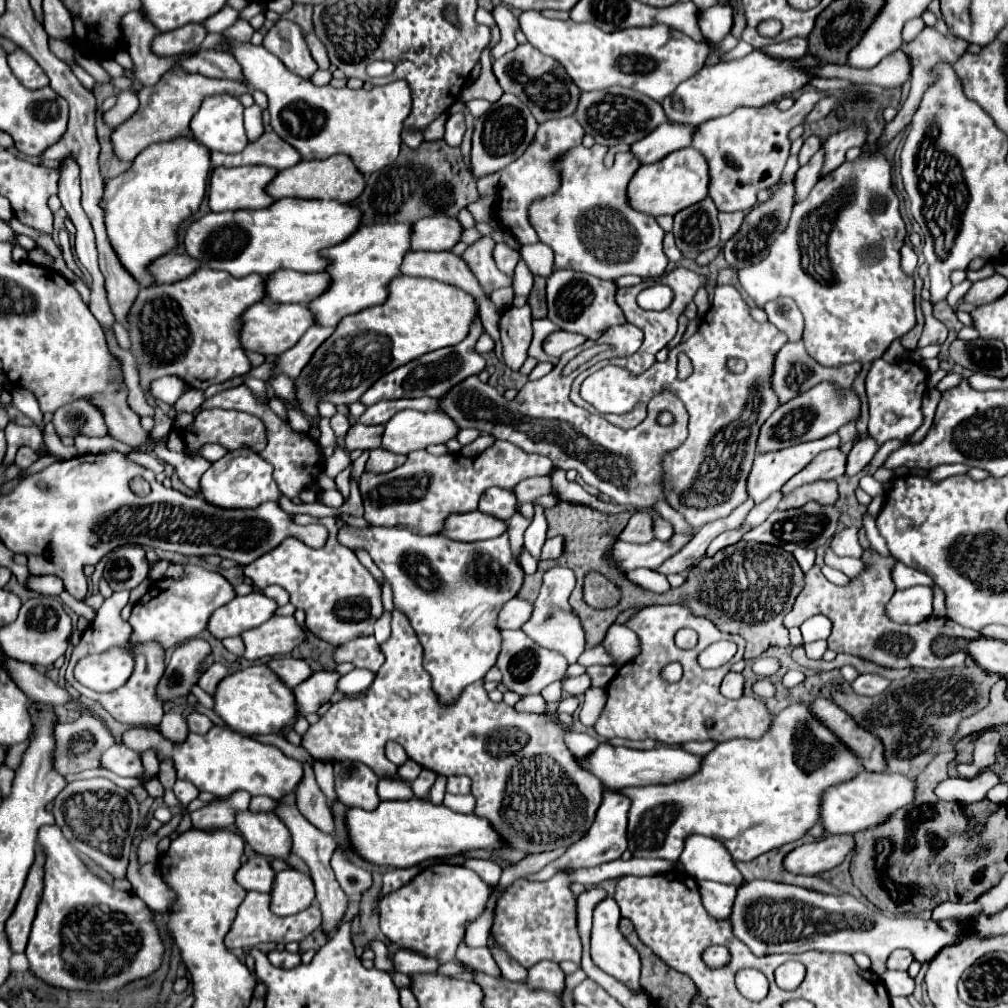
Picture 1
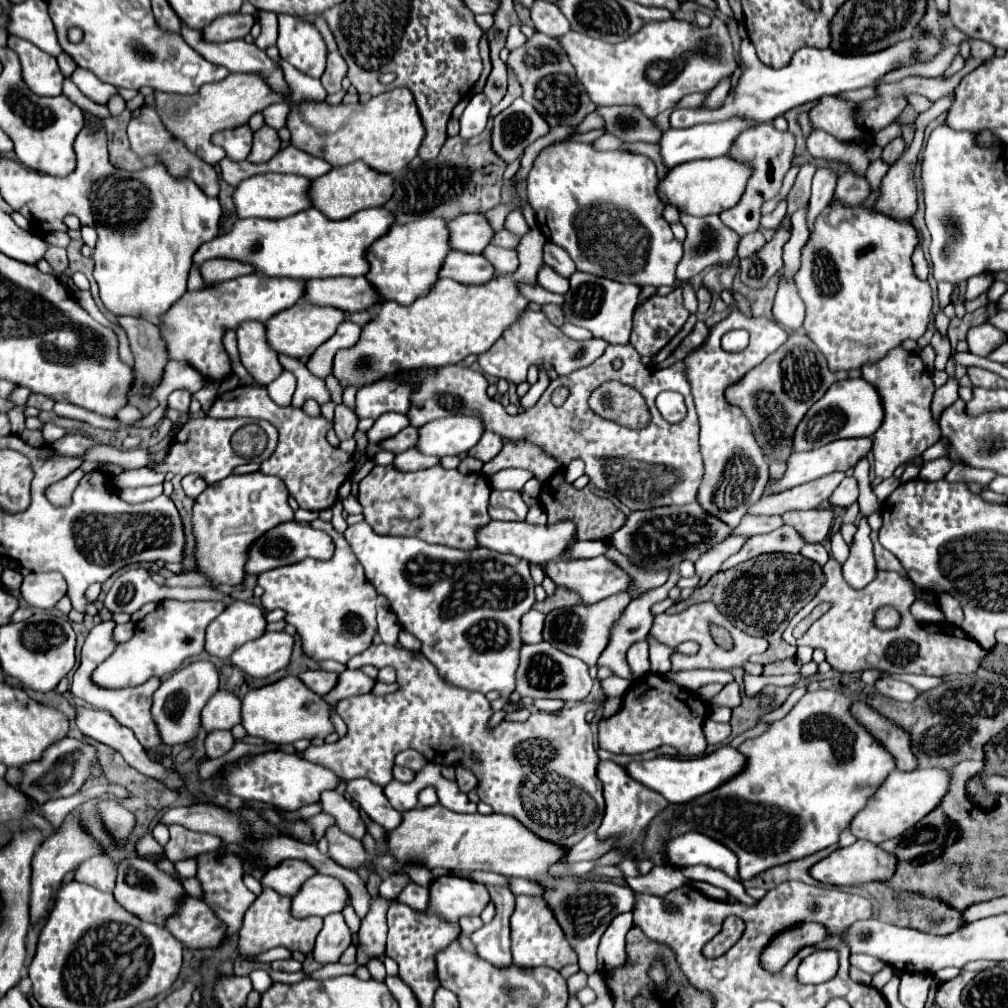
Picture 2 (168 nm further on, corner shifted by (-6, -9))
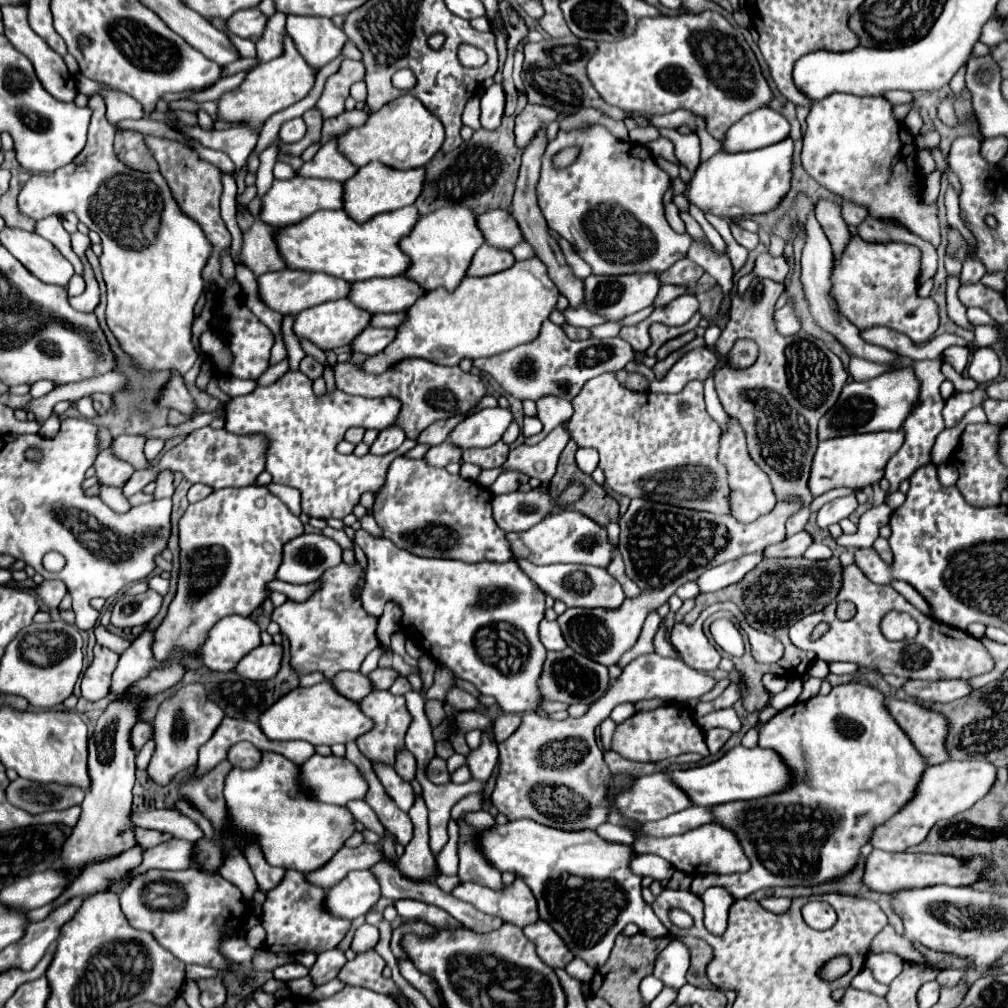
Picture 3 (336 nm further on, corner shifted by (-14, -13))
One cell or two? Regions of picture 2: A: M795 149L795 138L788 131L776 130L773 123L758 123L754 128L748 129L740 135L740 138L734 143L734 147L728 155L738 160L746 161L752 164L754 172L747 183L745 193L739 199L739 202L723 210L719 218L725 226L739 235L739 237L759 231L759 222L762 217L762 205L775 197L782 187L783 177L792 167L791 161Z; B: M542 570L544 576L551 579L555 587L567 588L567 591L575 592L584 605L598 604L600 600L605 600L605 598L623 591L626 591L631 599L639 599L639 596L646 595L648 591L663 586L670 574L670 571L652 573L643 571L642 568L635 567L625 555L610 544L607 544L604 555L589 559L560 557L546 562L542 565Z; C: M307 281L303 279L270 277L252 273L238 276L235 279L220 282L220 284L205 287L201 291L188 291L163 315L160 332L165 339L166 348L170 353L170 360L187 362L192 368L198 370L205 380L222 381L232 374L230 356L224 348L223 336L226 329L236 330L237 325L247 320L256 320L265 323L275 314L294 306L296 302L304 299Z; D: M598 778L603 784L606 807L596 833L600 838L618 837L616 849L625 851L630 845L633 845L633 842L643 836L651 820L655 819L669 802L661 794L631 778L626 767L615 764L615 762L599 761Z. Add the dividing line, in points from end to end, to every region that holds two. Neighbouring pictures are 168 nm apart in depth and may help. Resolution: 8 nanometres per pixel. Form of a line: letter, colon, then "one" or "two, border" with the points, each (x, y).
A: one
B: two, border (604, 556), (616, 563), (628, 575), (629, 582), (626, 590)
C: one
D: one

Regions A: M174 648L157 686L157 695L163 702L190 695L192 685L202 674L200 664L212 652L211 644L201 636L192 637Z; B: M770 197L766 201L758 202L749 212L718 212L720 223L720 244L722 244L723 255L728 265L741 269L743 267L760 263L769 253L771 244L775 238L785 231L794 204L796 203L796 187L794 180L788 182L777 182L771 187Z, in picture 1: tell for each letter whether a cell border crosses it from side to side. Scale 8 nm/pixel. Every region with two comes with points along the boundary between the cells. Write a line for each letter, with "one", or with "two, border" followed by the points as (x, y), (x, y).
A: one
B: two, border (745, 213), (742, 223), (736, 232), (722, 244)

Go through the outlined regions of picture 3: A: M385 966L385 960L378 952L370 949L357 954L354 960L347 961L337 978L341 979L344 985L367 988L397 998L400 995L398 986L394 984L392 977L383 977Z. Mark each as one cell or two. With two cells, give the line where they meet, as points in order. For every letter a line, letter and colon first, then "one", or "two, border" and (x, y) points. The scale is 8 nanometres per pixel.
A: one

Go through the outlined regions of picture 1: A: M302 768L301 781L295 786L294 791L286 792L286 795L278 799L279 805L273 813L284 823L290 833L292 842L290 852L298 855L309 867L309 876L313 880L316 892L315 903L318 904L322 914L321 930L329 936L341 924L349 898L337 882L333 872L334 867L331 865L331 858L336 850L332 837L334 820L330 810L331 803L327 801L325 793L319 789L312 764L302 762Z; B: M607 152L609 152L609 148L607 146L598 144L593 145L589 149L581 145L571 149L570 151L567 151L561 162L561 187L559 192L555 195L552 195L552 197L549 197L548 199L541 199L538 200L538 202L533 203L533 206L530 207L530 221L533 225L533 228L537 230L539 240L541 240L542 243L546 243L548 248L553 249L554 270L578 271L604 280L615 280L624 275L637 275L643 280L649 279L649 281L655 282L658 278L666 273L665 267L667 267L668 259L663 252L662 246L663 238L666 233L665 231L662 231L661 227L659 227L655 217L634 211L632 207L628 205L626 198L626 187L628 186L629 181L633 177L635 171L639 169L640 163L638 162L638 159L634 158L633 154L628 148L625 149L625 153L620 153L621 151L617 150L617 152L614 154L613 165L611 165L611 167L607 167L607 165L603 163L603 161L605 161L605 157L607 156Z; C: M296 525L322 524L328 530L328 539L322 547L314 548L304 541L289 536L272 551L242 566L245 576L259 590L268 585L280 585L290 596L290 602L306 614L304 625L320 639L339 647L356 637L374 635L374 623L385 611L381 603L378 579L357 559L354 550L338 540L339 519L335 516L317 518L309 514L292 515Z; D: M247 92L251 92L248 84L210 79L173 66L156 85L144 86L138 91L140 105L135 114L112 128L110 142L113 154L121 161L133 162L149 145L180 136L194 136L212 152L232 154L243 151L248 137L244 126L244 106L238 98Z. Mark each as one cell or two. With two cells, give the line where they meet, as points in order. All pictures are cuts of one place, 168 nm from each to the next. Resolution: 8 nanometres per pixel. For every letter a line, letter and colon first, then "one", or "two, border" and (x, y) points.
A: two, border (294, 791), (298, 810), (318, 829), (331, 834)
B: one
C: one
D: two, border (238, 97), (229, 92), (208, 94), (201, 101), (189, 122), (189, 130), (192, 135)

